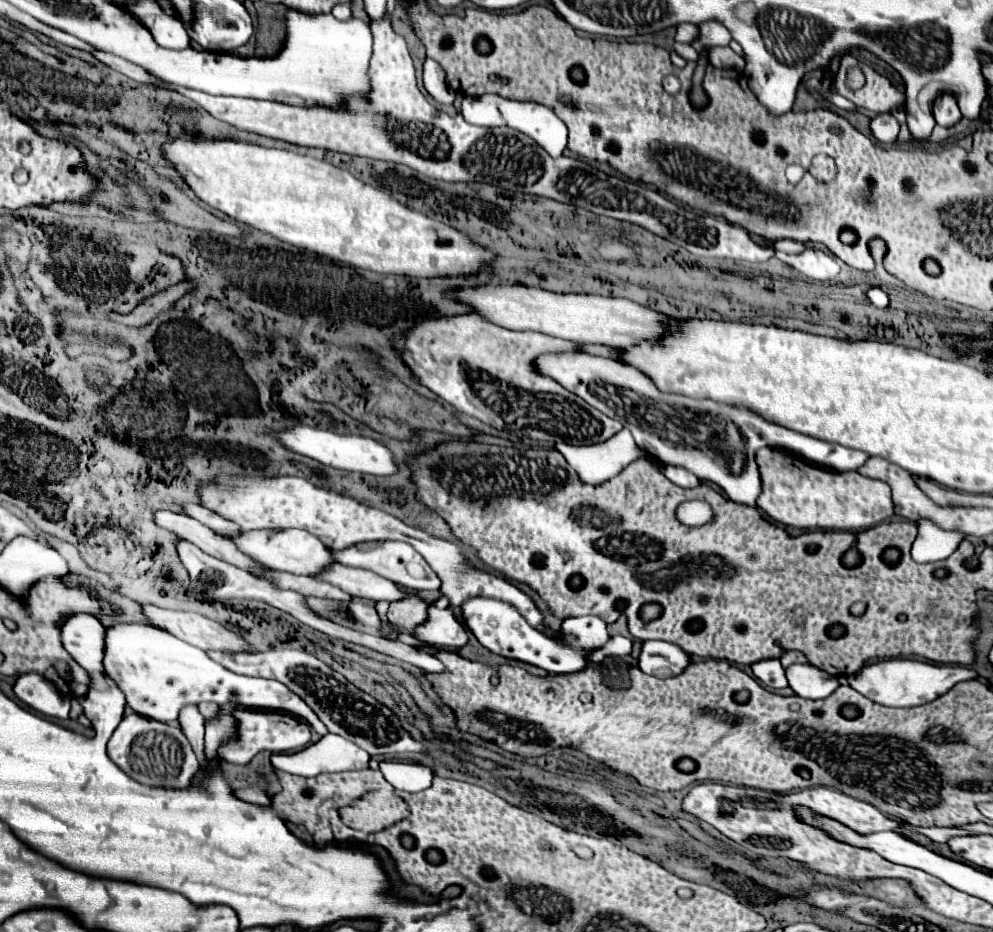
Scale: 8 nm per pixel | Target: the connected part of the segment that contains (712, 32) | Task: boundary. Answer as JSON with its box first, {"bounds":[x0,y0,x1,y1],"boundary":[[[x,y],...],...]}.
{"bounds":[693,23,731,53],"boundary":[[[703,23],[699,25],[699,39],[695,39],[693,47],[701,53],[713,47],[727,47],[731,43],[731,33],[721,23]]]}

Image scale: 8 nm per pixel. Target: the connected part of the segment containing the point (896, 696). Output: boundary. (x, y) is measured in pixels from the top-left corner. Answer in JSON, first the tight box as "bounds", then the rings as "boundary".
{"bounds":[849,659,977,707],"boundary":[[[889,659],[877,661],[873,665],[863,667],[861,671],[849,675],[849,685],[859,691],[861,695],[869,697],[871,701],[885,705],[885,707],[915,707],[929,701],[935,701],[943,693],[947,693],[955,683],[975,679],[977,673],[969,667],[951,667],[951,665],[933,665],[925,661],[913,659]]]}

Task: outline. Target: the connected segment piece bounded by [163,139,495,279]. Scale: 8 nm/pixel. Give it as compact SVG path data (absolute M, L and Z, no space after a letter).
M175 139L163 145L165 157L181 171L199 199L211 207L227 213L239 223L265 231L285 243L313 251L317 255L341 261L353 267L369 269L381 275L409 275L409 277L461 277L477 275L483 267L495 261L495 253L477 245L469 235L429 219L427 215L409 209L391 195L355 179L349 171L319 161L307 155L265 149L237 141L183 141Z

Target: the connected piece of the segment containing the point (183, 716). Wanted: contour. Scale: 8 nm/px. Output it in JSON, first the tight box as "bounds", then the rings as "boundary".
{"bounds":[179,705,205,763],"boundary":[[[187,705],[179,711],[179,725],[181,731],[185,733],[185,737],[189,739],[199,763],[203,763],[203,725],[205,725],[205,717],[199,713],[197,705]]]}

